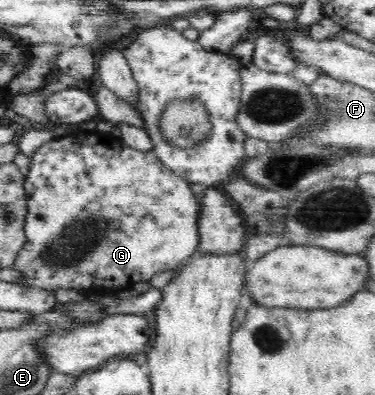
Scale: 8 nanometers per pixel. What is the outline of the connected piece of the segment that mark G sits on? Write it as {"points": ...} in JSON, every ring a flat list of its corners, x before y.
{"points":[[106,128,98,130,96,133,90,133,90,137,82,133,72,133,72,137,56,138,56,141,46,142,42,145,36,155,32,157,32,169,26,173,24,179,24,190,26,190,26,206,28,206,28,215,24,217,24,247,22,253,16,253,16,269,24,273,24,285,34,285,42,287,40,290,54,291,58,287,74,287,74,289,88,289,88,291,100,291,104,293,114,293,118,287,129,287,132,283,148,282,156,273,176,269,180,263,190,259,200,243,196,229,196,219,200,213,200,202,196,201,196,195,190,188,190,183,183,177,176,175,169,167,160,162,158,158,149,151,136,150,124,144,119,138,104,139]]}

